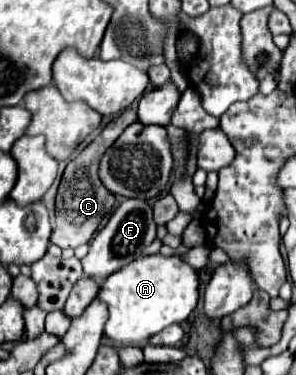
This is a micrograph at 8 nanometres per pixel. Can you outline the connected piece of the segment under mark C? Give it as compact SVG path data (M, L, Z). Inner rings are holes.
M127 108L117 118L113 118L101 130L101 134L85 150L81 150L81 154L75 160L67 164L57 192L57 226L55 232L51 234L51 242L57 244L59 248L77 248L89 242L107 224L117 198L99 180L99 160L107 152L107 148L121 136L121 132L135 120L137 120L137 112L133 108Z

